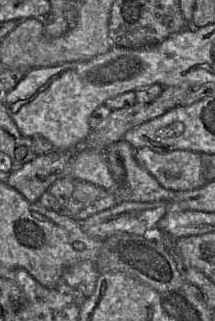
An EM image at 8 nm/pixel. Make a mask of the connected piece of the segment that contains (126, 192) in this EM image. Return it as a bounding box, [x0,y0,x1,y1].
[114,139,176,203]

